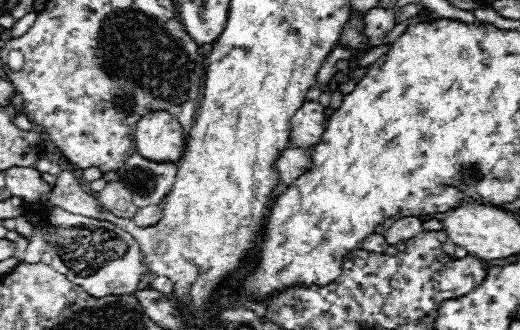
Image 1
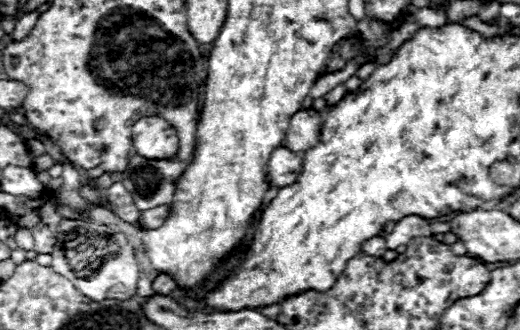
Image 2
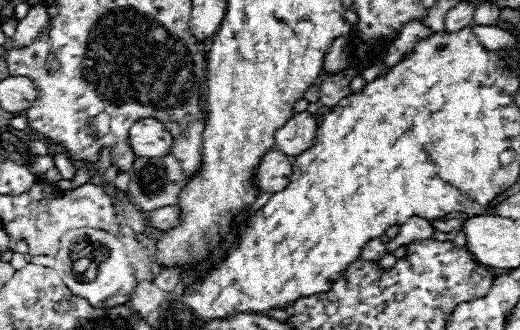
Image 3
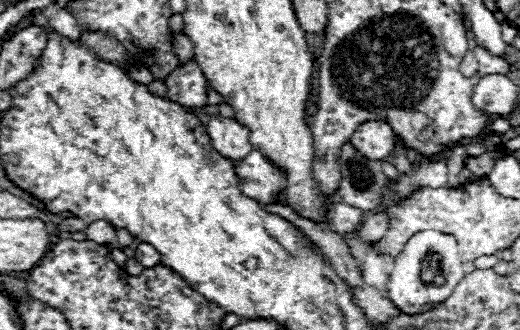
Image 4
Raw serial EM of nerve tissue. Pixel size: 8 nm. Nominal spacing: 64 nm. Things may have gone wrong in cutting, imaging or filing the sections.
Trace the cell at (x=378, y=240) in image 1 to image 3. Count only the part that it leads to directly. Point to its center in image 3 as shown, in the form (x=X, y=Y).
(x=375, y=250)

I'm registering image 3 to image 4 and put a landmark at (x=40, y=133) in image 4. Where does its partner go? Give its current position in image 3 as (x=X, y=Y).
(x=479, y=133)

